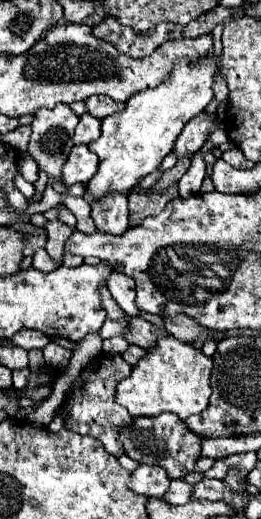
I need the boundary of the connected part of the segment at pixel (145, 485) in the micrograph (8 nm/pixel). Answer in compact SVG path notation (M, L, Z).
M140 466L132 472L130 478L130 488L136 494L144 494L144 496L154 496L160 498L170 486L170 478L166 474L164 468L160 466Z

